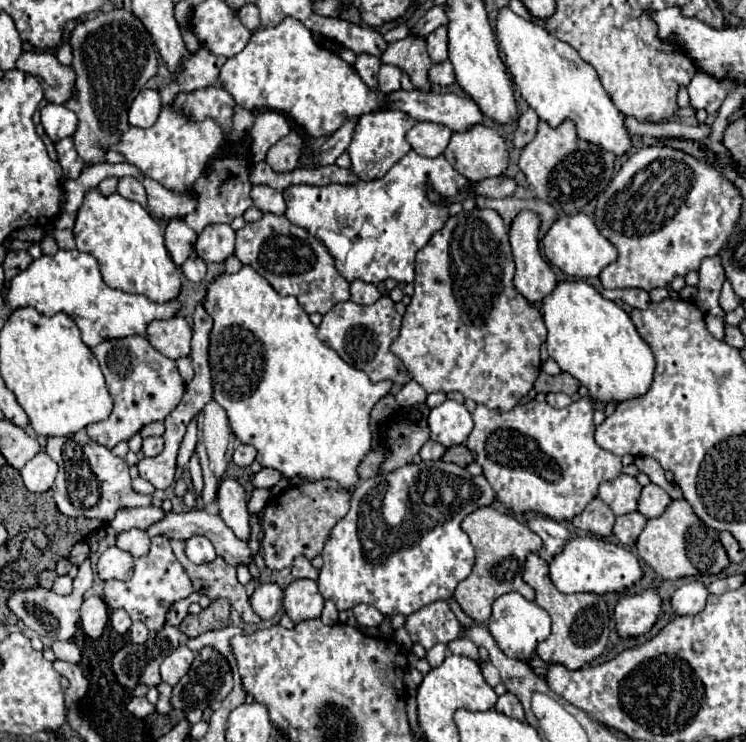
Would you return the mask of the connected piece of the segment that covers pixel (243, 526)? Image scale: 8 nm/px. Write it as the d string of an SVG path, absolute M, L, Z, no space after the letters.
M227 478L219 486L219 516L221 520L233 530L233 534L249 542L251 536L251 526L249 526L249 512L247 512L247 500L245 500L245 490L235 478Z

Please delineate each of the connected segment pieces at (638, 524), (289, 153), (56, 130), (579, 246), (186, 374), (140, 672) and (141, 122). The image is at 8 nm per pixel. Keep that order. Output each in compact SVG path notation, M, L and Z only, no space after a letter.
M629 512L629 514L623 514L623 516L617 516L615 518L615 528L613 528L613 534L615 538L623 544L623 546L633 546L645 526L645 518L639 514L639 512Z
M293 130L285 138L281 138L277 144L273 144L267 152L267 164L273 168L277 174L293 172L299 164L299 154L302 153L304 140Z
M47 104L41 108L41 124L53 142L73 136L77 128L77 116L59 104Z
M585 214L557 218L543 236L543 252L553 266L557 266L563 274L575 278L597 276L607 264L611 264L617 258L615 246L597 230L595 222Z
M183 356L177 360L177 368L179 368L179 374L183 376L185 382L191 382L193 380L193 366L191 366L191 358L189 356Z
M163 626L147 640L147 644L125 644L113 656L113 672L117 680L129 690L139 684L157 688L161 684L159 666L163 658L179 648L179 638L179 628Z
M141 90L129 108L129 124L139 128L149 128L155 124L161 112L159 92L157 90Z

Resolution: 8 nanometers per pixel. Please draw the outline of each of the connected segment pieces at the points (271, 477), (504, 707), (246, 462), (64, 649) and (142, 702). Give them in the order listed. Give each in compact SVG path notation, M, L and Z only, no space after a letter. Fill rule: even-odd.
M263 468L261 471L253 475L253 486L255 488L271 488L283 476L277 470L270 468Z
M505 692L503 696L499 696L499 700L497 700L497 704L495 704L495 710L497 712L503 712L503 714L507 714L507 716L511 716L511 718L517 718L517 720L525 720L525 714L523 714L523 706L521 706L521 702L519 702L519 698L515 696L515 694L511 694L511 692Z
M239 444L235 448L235 454L233 454L233 462L237 466L251 466L251 462L255 460L257 456L257 450L253 446L247 446L247 444Z
M53 642L53 652L59 660L71 662L71 664L77 664L81 660L79 648L73 642Z
M132 697L126 708L135 718L145 718L155 712L155 704L151 704L145 697Z

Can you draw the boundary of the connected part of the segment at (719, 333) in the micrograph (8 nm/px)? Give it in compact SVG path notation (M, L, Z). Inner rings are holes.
M705 316L705 322L707 322L707 330L717 338L717 340L723 340L725 338L725 324L721 318L717 316Z

